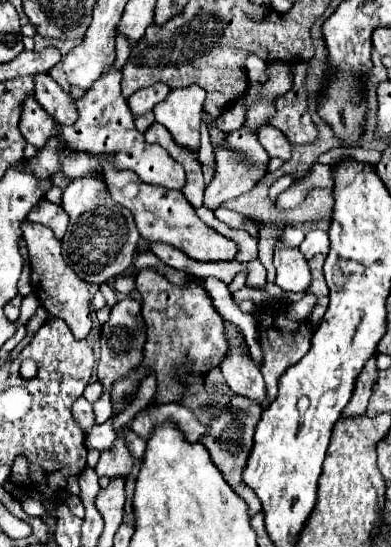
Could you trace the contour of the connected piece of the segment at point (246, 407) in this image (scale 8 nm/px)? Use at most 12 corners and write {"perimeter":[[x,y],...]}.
{"perimeter":[[229,398],[211,412],[207,448],[231,490],[261,512],[241,482],[261,404]]}

